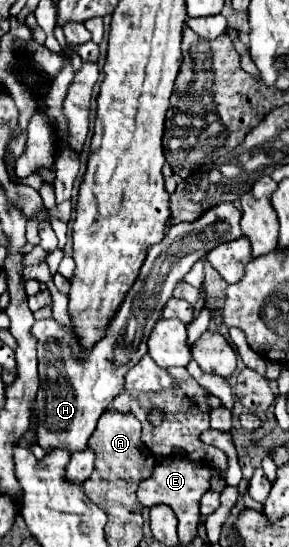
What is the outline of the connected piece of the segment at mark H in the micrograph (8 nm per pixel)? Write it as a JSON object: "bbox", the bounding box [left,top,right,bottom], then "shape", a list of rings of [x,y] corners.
{"bbox":[31,202,243,454],"shape":[[[225,202],[219,204],[211,210],[207,210],[199,220],[195,222],[183,222],[177,226],[171,226],[165,234],[165,238],[155,244],[153,248],[149,248],[147,260],[141,268],[141,274],[137,278],[137,282],[133,284],[133,288],[129,290],[125,302],[121,304],[119,312],[115,314],[115,318],[111,320],[107,334],[103,340],[99,340],[91,350],[83,350],[85,352],[85,360],[75,358],[75,352],[71,350],[71,340],[77,342],[77,336],[73,334],[71,328],[63,328],[59,326],[53,318],[49,320],[39,320],[33,324],[31,332],[37,338],[37,356],[39,356],[39,392],[37,392],[37,412],[39,412],[39,446],[49,452],[53,448],[65,448],[69,454],[73,452],[81,452],[87,448],[87,440],[95,430],[95,424],[99,420],[99,416],[109,408],[109,404],[113,402],[113,398],[123,390],[125,384],[125,374],[147,354],[147,340],[149,340],[149,332],[153,330],[153,324],[157,324],[157,320],[161,320],[161,312],[167,304],[167,300],[173,296],[173,288],[183,280],[183,276],[193,268],[193,264],[203,258],[209,250],[213,250],[217,244],[223,242],[231,242],[243,236],[241,228],[239,228],[239,220],[241,220],[241,212]]]}

